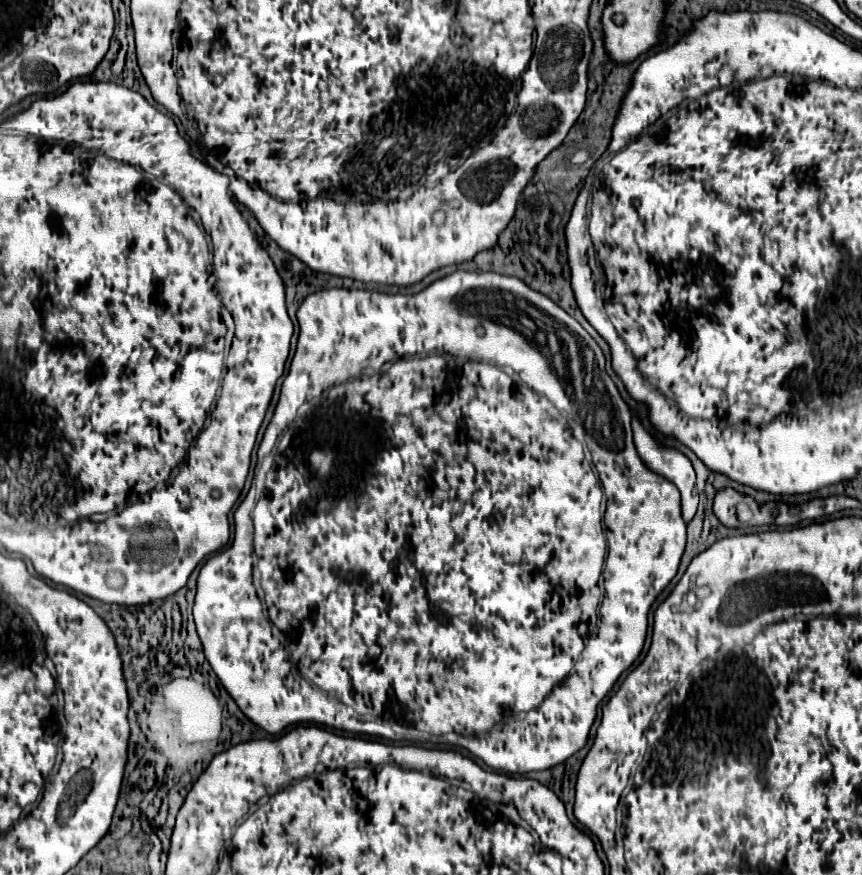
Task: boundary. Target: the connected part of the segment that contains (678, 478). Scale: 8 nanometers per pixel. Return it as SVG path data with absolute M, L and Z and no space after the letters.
M632 419L632 429L634 429L636 451L644 461L644 465L678 487L682 497L682 517L688 523L698 507L696 473L692 469L690 459L676 449L660 447L638 419Z

